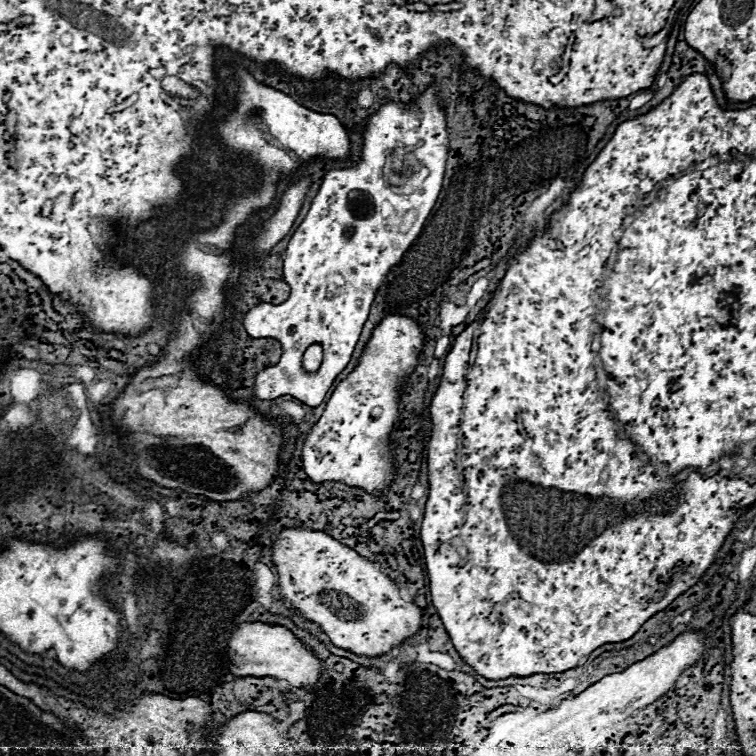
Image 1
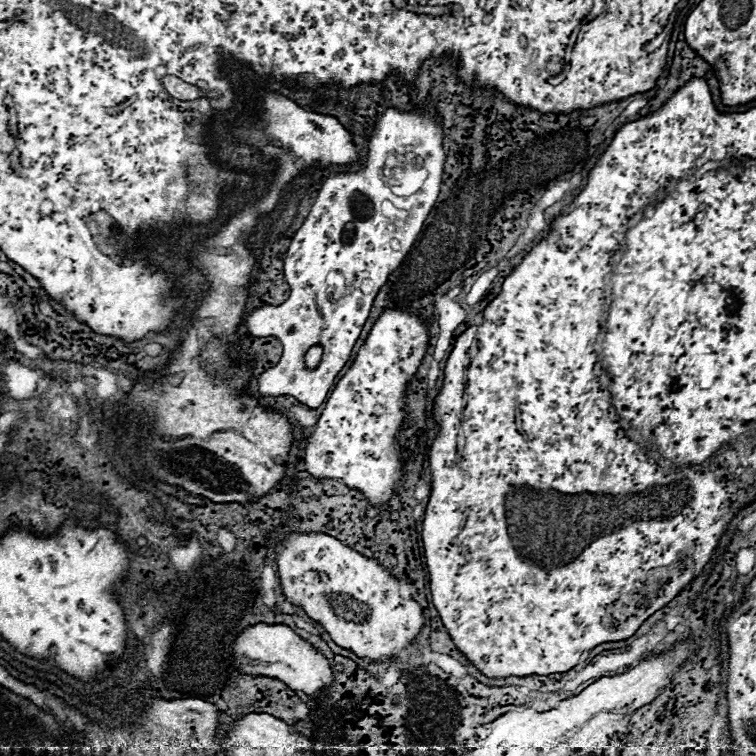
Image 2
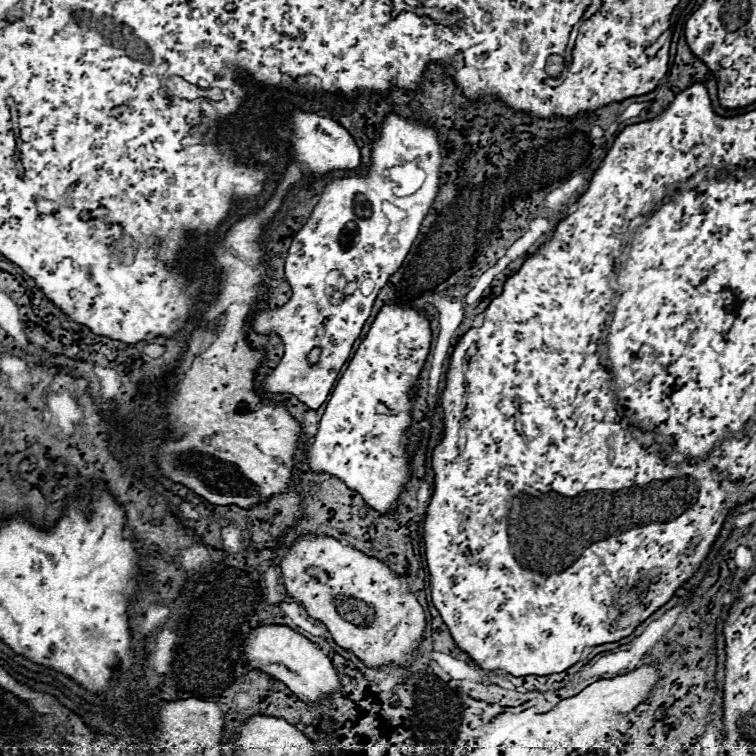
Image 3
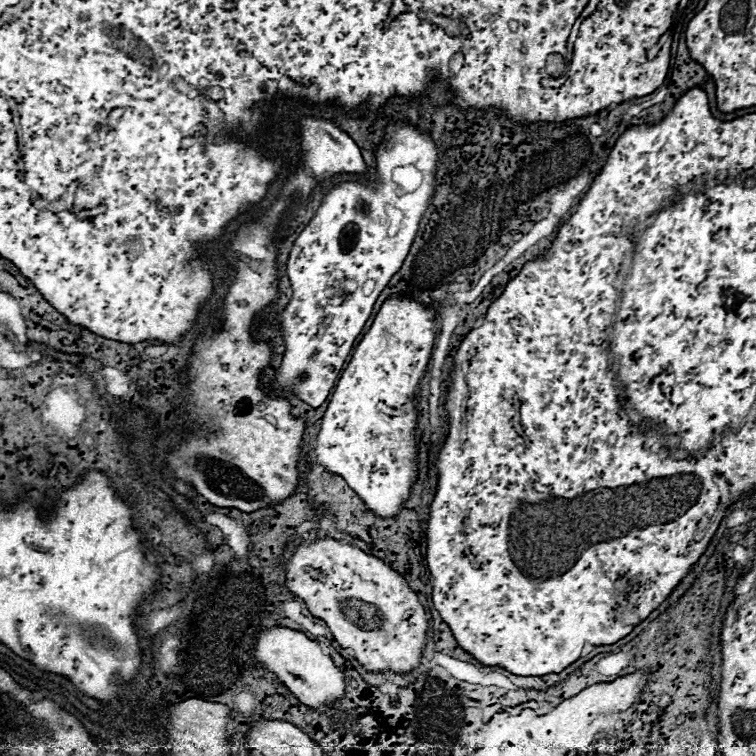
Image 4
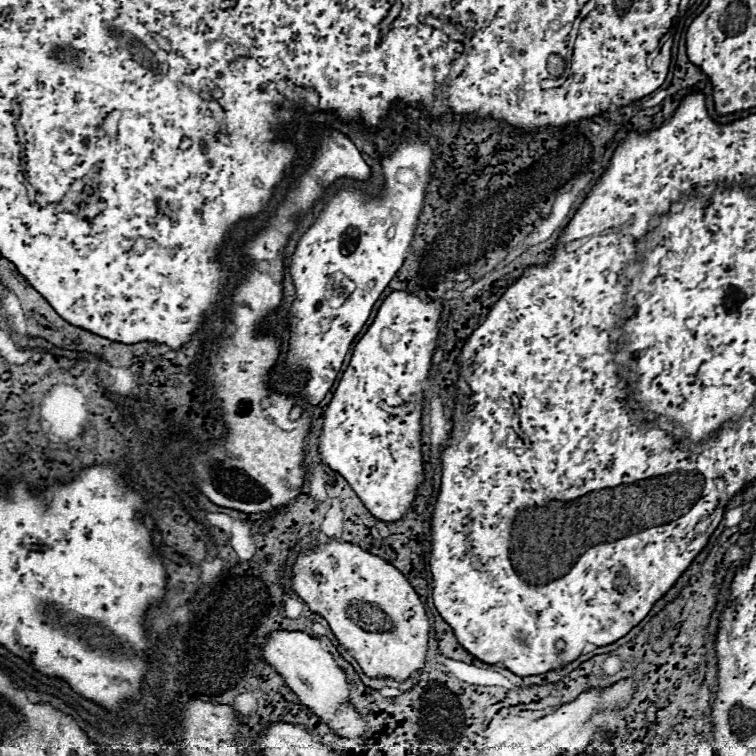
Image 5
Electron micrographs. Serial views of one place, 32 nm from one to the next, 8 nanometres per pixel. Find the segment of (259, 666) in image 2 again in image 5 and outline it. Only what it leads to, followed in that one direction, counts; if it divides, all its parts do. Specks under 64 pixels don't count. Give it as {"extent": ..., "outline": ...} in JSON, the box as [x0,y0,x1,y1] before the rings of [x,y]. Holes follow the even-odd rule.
{"extent":[262,632,368,738],"outline":[[[274,632],[266,638],[262,646],[262,658],[286,680],[288,688],[306,704],[314,714],[318,714],[332,732],[342,738],[364,738],[368,726],[364,716],[350,704],[350,684],[344,670],[336,664],[330,652],[324,650],[318,638],[310,638],[304,632]]]}

